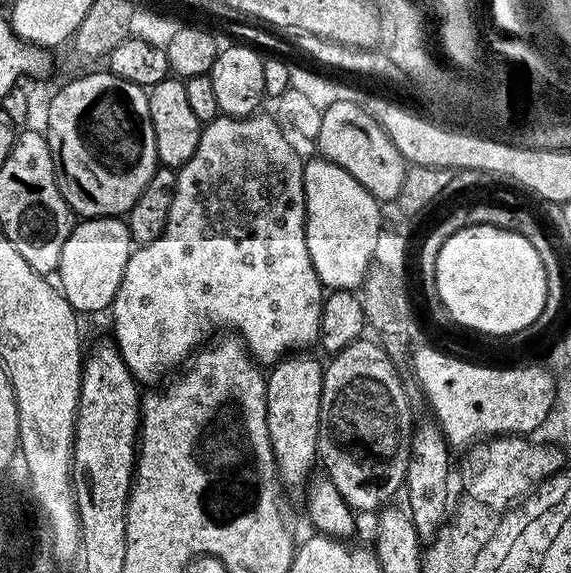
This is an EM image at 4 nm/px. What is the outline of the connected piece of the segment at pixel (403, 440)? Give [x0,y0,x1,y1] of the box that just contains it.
[318,338,414,514]

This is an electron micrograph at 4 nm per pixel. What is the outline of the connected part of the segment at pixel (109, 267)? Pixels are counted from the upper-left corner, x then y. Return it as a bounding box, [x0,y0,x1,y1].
[58,218,134,314]

